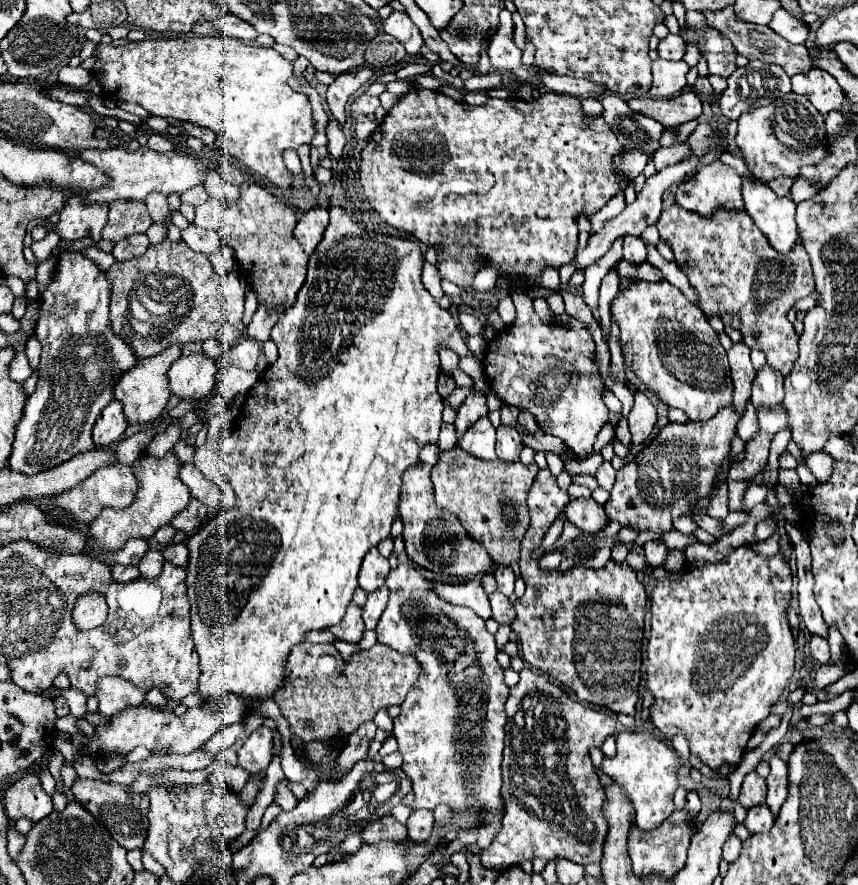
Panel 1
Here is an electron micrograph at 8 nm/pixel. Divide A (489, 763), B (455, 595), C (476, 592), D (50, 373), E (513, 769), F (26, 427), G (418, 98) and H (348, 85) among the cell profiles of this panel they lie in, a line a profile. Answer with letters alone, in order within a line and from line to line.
A
B C
D F
E
G
H

